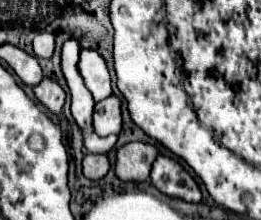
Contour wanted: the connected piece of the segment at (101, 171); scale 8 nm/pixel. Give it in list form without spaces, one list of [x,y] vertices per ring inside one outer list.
[[[87,154],[83,158],[83,174],[89,180],[103,178],[109,172],[109,168],[111,168],[111,164],[109,164],[107,154]]]

